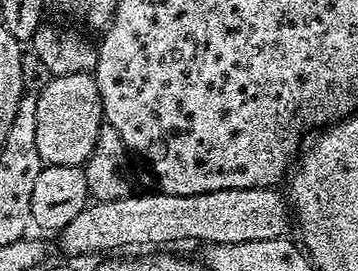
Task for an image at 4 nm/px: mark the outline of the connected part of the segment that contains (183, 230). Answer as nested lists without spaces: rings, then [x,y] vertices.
[[[253,187],[252,189],[224,189],[223,191],[213,191],[212,193],[196,193],[195,195],[169,195],[160,190],[155,190],[154,195],[134,195],[135,193],[127,193],[124,197],[120,197],[116,201],[94,201],[91,202],[80,213],[76,213],[76,217],[72,217],[72,221],[68,221],[68,225],[64,225],[64,229],[57,232],[58,247],[66,255],[94,255],[97,251],[106,251],[102,253],[114,253],[117,247],[142,247],[138,249],[146,249],[151,243],[151,248],[158,249],[161,243],[182,243],[185,239],[195,239],[198,245],[208,243],[239,243],[240,241],[268,241],[269,239],[280,239],[287,234],[286,231],[291,230],[292,215],[288,210],[288,199],[285,194],[282,195],[278,189],[274,187]]]

